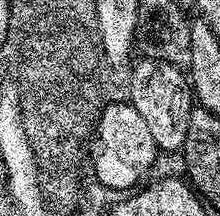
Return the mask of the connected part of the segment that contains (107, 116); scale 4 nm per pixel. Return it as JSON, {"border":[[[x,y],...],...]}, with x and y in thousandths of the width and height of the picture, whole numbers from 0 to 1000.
{"border":[[[491,468],[441,569],[441,634],[423,657],[423,731],[445,782],[486,787],[482,875],[591,884],[627,866],[655,838],[645,824],[682,796],[705,713],[714,718],[714,681],[673,583],[659,579],[659,551],[595,491],[591,468]]]}

